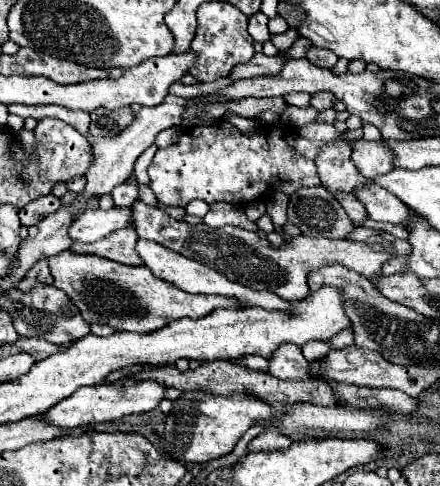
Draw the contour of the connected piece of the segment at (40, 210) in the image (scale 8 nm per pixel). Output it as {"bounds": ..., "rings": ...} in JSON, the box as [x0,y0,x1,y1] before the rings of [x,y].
{"bounds":[19,195,61,227],"rings":[[[45,195],[45,197],[39,197],[31,203],[27,203],[21,211],[19,211],[19,219],[25,227],[31,227],[31,225],[37,225],[45,215],[57,211],[57,207],[61,207],[61,201],[55,197],[55,195]]]}

